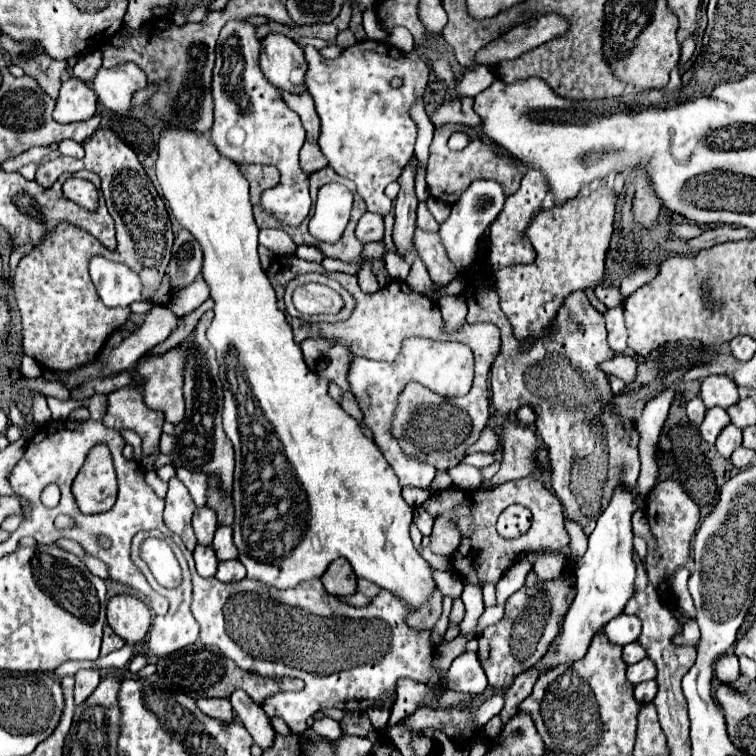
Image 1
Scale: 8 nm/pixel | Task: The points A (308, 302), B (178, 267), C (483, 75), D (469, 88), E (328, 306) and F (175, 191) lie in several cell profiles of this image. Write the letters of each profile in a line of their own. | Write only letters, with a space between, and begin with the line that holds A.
A E
B
C D
F

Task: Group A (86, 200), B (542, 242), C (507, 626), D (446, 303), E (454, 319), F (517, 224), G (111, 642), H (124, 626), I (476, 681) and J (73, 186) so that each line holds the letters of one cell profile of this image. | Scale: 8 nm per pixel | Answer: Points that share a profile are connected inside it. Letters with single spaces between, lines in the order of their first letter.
A J
B
C
D E
F
G
H
I

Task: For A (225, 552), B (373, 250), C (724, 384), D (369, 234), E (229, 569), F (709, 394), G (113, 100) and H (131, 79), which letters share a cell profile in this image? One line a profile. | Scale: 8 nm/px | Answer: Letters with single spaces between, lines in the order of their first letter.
A
B
C F
D
E
G H

